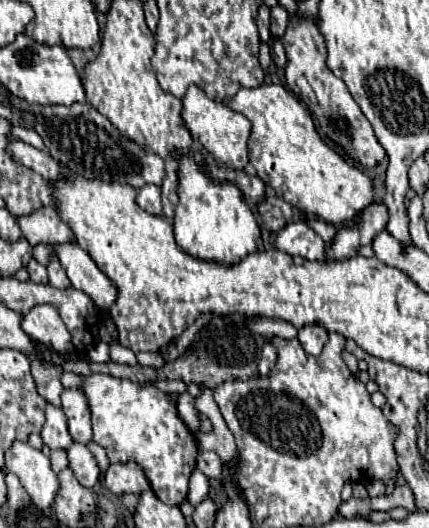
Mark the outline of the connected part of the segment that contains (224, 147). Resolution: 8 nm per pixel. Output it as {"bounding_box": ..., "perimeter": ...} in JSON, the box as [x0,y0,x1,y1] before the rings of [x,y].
{"bounding_box":[181,85,251,171],"perimeter":[[[191,85],[187,95],[183,97],[181,119],[183,119],[183,125],[187,127],[187,131],[191,133],[191,137],[195,141],[199,141],[203,145],[203,149],[207,151],[207,155],[211,159],[215,159],[219,165],[225,165],[225,167],[237,169],[237,171],[247,167],[247,163],[249,163],[247,141],[249,141],[249,133],[251,133],[251,123],[247,117],[231,111],[223,103],[211,101],[199,87]]]}

